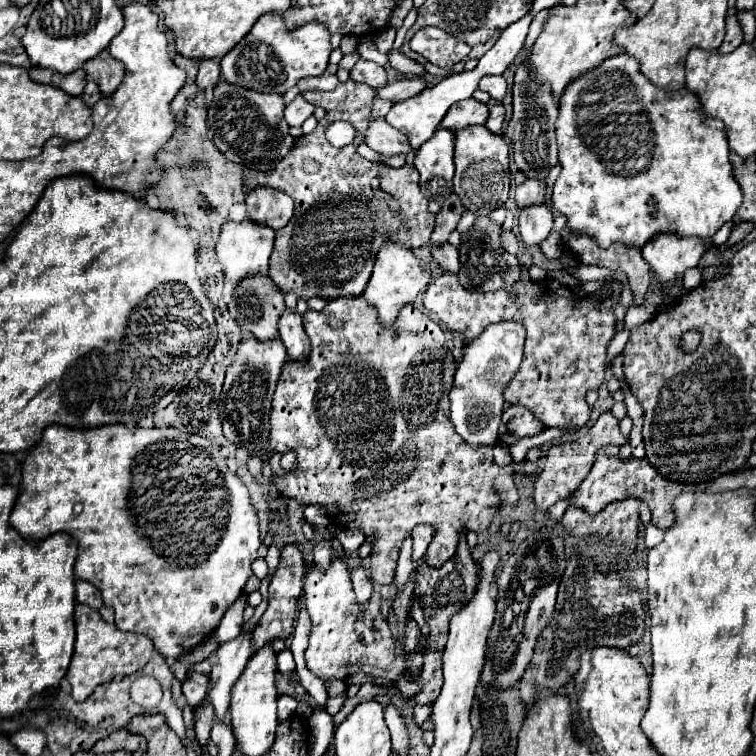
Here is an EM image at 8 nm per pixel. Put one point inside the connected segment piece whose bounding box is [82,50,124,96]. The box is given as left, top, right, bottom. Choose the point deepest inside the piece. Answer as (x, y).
(104, 70)

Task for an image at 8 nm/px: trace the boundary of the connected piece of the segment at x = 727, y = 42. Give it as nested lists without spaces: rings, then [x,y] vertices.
[[[728,16],[726,18],[726,36],[724,36],[724,42],[718,48],[718,52],[728,54],[728,52],[736,50],[740,44],[742,44],[742,28],[740,28],[736,16]]]

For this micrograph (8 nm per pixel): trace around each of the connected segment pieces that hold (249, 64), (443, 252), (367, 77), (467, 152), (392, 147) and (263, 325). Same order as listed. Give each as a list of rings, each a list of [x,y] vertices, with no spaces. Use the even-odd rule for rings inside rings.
[[[266,14],[250,30],[250,36],[246,36],[246,40],[238,44],[238,48],[230,50],[220,60],[222,82],[256,92],[286,94],[292,86],[296,86],[300,78],[324,74],[330,52],[330,34],[326,32],[326,28],[322,28],[322,24],[306,24],[302,28],[296,28],[294,32],[286,32],[282,16]]]
[[[446,244],[446,248],[434,248],[432,252],[434,260],[442,266],[444,272],[458,274],[460,270],[460,260],[458,260],[458,250],[452,244]]]
[[[358,60],[356,66],[350,70],[350,78],[354,82],[362,82],[368,84],[370,88],[378,90],[382,86],[386,86],[386,72],[382,66],[378,66],[376,62],[368,62],[368,60]]]
[[[470,126],[462,132],[456,132],[456,150],[454,150],[454,192],[462,200],[464,208],[488,216],[494,208],[502,206],[508,200],[510,188],[510,168],[508,168],[508,144],[502,136],[492,134],[486,126]]]
[[[382,118],[370,122],[370,128],[366,132],[366,144],[372,150],[380,152],[382,156],[396,156],[396,154],[412,152],[412,146],[406,140],[406,136],[402,132],[390,128],[390,124]]]
[[[254,276],[234,292],[230,312],[242,330],[248,330],[256,340],[274,340],[284,306],[284,296],[274,288],[270,278]]]

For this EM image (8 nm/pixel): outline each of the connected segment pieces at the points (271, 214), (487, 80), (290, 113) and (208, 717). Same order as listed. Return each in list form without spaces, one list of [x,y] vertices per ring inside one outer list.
[[[256,186],[250,190],[246,194],[246,206],[256,224],[264,224],[274,230],[286,226],[294,214],[292,198],[270,186]]]
[[[484,76],[480,80],[480,90],[488,92],[496,102],[502,102],[506,94],[506,80],[504,76]]]
[[[296,96],[284,110],[284,118],[290,126],[302,126],[304,120],[308,120],[314,114],[314,104],[306,102],[302,96]]]
[[[202,704],[198,706],[198,718],[196,718],[196,738],[200,742],[200,746],[206,746],[206,742],[210,740],[210,728],[214,722],[214,714],[210,712],[210,704]]]

